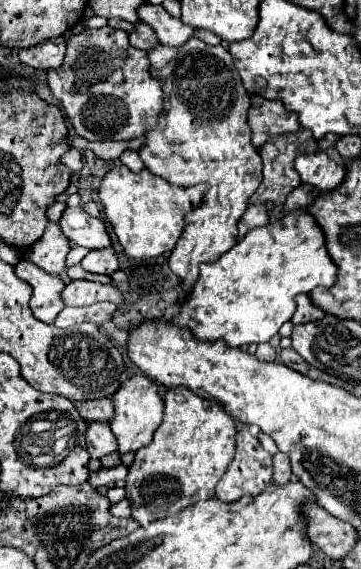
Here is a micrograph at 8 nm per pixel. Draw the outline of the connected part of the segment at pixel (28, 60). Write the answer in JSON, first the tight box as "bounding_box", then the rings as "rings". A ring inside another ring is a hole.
{"bounding_box":[19,36,65,70],"rings":[[[61,36],[19,50],[21,62],[39,70],[51,70],[61,66],[63,54],[65,54],[65,40]]]}

